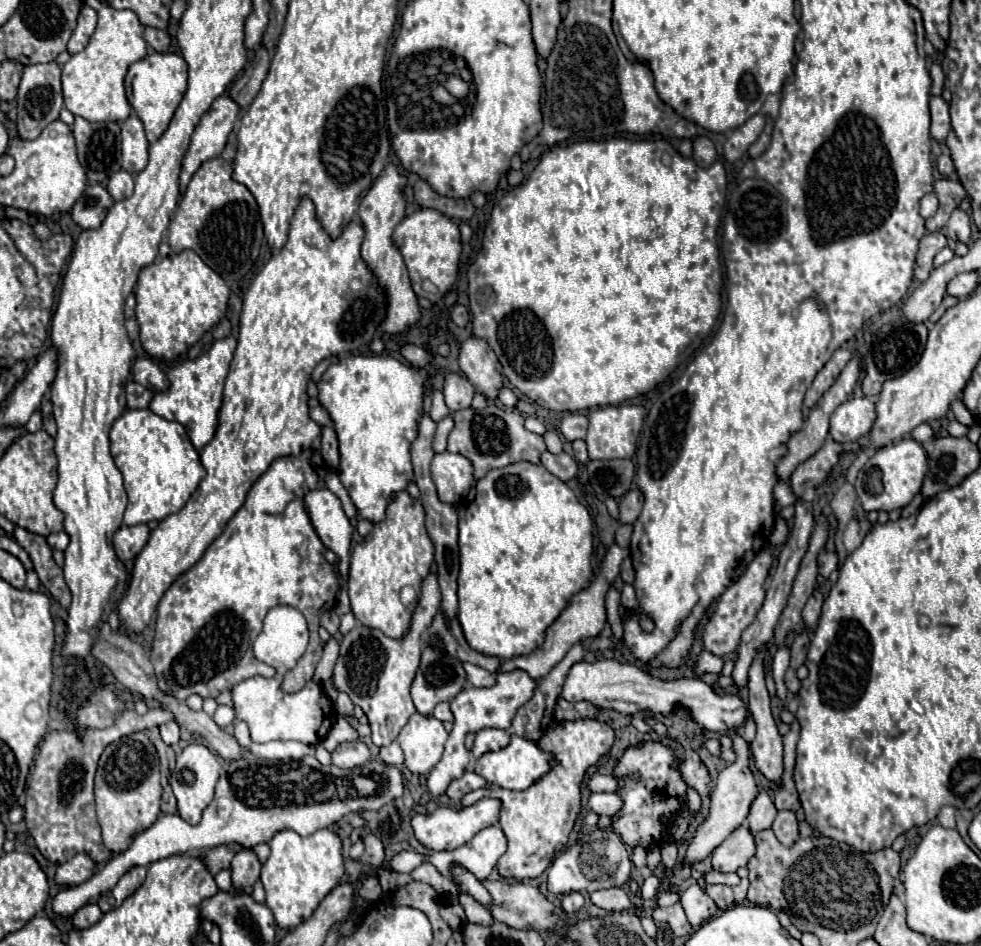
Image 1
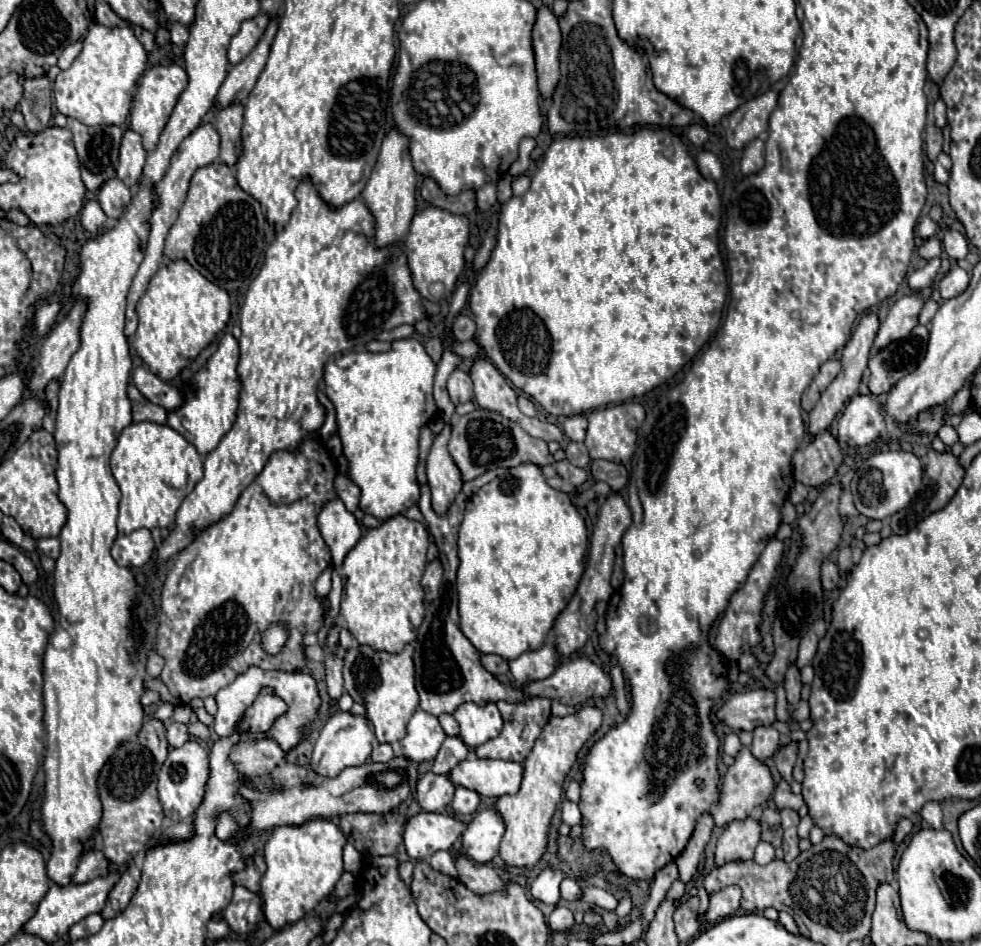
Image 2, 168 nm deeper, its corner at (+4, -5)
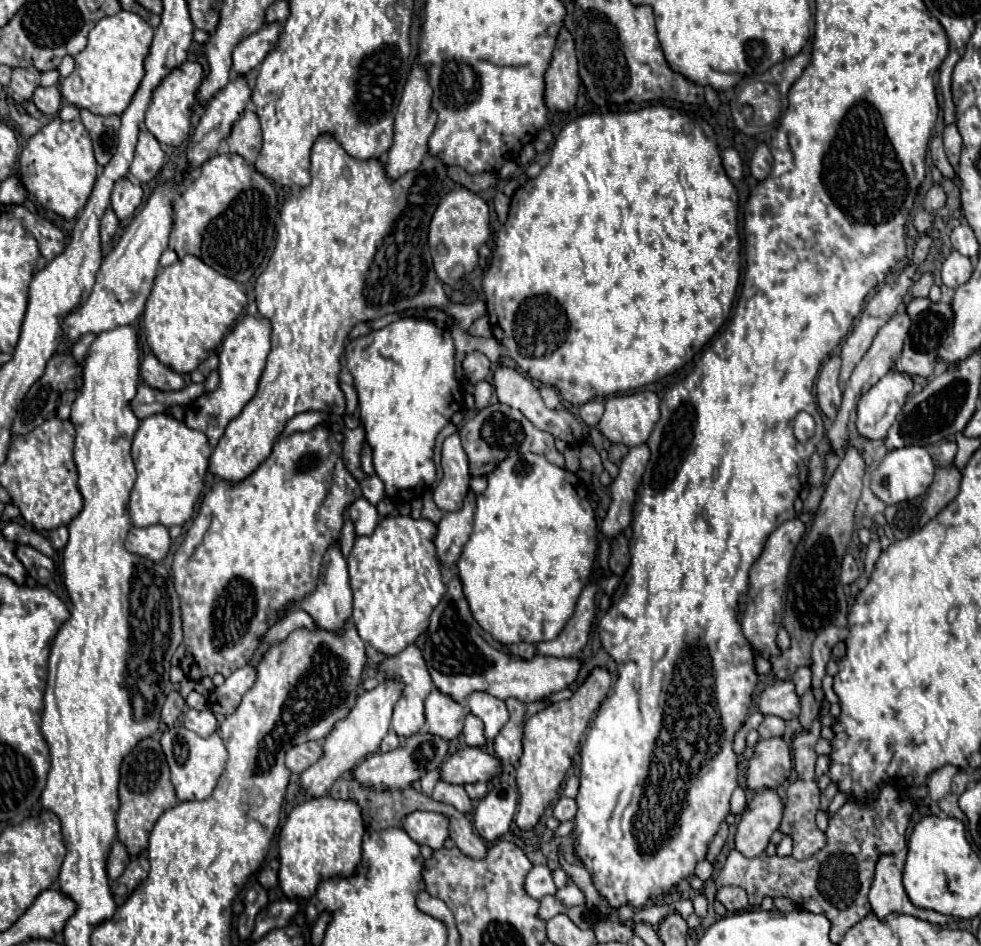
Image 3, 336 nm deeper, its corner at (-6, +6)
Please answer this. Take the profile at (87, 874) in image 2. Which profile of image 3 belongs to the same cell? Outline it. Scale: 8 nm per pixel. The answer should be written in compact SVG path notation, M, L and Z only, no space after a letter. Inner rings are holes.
M115 840L113 848L111 848L111 854L109 854L109 866L107 866L109 878L117 880L123 874L127 864L129 864L129 854L127 854L127 862L125 862L125 846L119 840Z

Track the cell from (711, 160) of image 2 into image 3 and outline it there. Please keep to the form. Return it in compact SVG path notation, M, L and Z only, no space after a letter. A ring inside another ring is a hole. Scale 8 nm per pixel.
M729 148L721 156L723 156L723 166L725 166L727 176L731 180L741 180L741 176L743 176L743 164L741 164L741 158L739 158L737 150Z

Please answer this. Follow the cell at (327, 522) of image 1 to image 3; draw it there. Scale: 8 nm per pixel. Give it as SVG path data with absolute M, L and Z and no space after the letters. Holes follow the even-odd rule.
M365 498L355 500L349 506L349 518L355 522L355 532L357 536L365 536L371 534L379 522L379 514L377 508L373 504L369 504Z

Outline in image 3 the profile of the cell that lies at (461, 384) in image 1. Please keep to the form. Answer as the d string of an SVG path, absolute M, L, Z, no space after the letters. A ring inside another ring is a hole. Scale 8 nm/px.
M475 350L475 352L471 352L471 354L465 356L463 368L465 368L469 380L471 380L471 382L477 382L477 380L485 380L485 378L489 376L489 372L491 372L491 362L487 360L485 354L481 354L481 352Z

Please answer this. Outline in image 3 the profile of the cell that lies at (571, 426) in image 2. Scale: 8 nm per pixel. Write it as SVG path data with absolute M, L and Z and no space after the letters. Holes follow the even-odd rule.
M591 400L591 402L583 404L579 416L587 426L597 426L599 418L603 416L603 402L601 400Z

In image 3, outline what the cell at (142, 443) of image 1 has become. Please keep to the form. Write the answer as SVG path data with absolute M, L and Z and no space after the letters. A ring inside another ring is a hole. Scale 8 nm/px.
M153 414L141 420L135 432L131 458L137 468L137 480L131 490L129 516L133 526L183 526L193 516L193 506L201 494L203 480L209 466L211 448L207 436L199 430L191 430L185 422L179 422L167 414Z

